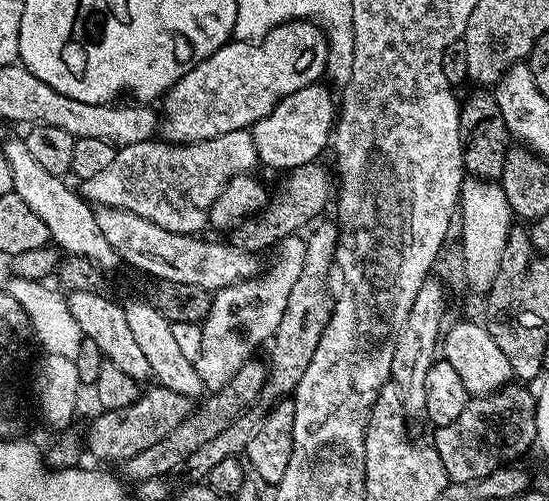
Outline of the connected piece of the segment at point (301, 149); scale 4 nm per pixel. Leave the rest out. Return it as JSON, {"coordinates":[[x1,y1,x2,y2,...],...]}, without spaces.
{"coordinates":[[322,82,309,84,304,90,296,90,296,94,288,94,264,119,257,120,252,135,258,157,264,164,289,170,317,161,325,148,327,151,336,123,336,96,324,85]]}

